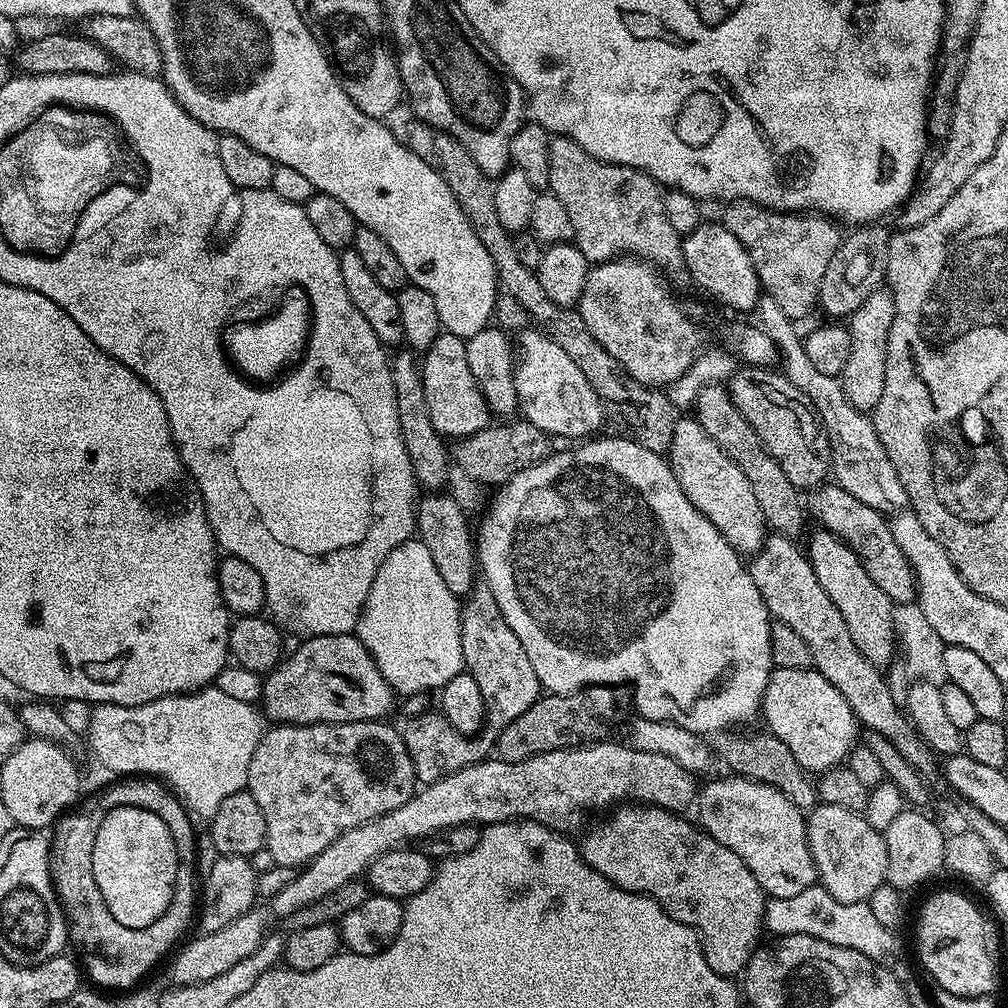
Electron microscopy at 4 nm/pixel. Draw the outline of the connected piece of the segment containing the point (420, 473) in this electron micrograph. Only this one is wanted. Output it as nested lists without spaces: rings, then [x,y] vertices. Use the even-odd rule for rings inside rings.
[[[399,349],[390,362],[394,378],[395,401],[398,405],[399,432],[410,456],[411,468],[414,470],[416,483],[425,491],[438,492],[448,480],[448,464],[450,468],[450,452],[440,432],[434,430],[430,421],[429,407],[426,406],[425,387],[422,386],[421,374],[417,357],[411,349]]]

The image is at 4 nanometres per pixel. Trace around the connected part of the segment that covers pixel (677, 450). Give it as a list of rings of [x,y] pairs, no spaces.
[[[695,418],[677,419],[666,459],[672,465],[672,472],[678,478],[678,486],[682,486],[683,493],[730,542],[732,548],[742,556],[756,554],[768,536],[768,527],[754,488],[750,486],[746,474],[734,466],[722,446],[718,446],[718,442],[702,430]]]

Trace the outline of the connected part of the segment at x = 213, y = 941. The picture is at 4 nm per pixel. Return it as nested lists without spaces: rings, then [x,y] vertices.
[[[620,742],[620,744],[608,743],[586,743],[579,747],[554,749],[514,763],[489,758],[464,767],[460,771],[455,771],[454,774],[450,774],[436,783],[421,787],[398,810],[391,811],[390,814],[380,815],[378,818],[348,830],[336,838],[334,842],[326,846],[325,850],[322,850],[320,855],[309,861],[300,873],[297,873],[294,882],[290,882],[290,886],[286,886],[286,890],[274,894],[274,898],[257,903],[249,912],[242,914],[242,918],[234,918],[234,922],[230,922],[230,926],[222,926],[222,930],[197,935],[197,940],[189,939],[171,957],[171,960],[173,959],[172,969],[168,972],[169,978],[172,979],[171,983],[176,986],[197,984],[198,982],[206,982],[210,978],[218,978],[218,974],[226,974],[226,970],[230,970],[230,966],[242,962],[242,958],[250,958],[250,954],[254,954],[254,950],[258,950],[264,937],[273,931],[272,923],[275,920],[276,923],[283,922],[287,916],[294,914],[294,910],[302,910],[302,906],[309,905],[310,902],[317,901],[323,895],[330,894],[331,890],[361,877],[367,867],[382,854],[424,839],[442,829],[449,829],[450,826],[464,824],[487,826],[506,820],[532,820],[535,824],[551,828],[553,832],[573,834],[572,832],[576,831],[579,833],[589,823],[588,812],[600,812],[603,808],[612,810],[625,802],[651,804],[653,808],[664,808],[668,812],[677,814],[683,813],[685,811],[683,808],[688,808],[691,804],[693,807],[698,796],[697,777],[693,773],[682,770],[682,766],[678,766],[678,762],[674,762],[670,758],[662,758],[662,754],[646,754],[642,750],[629,748],[624,742]]]

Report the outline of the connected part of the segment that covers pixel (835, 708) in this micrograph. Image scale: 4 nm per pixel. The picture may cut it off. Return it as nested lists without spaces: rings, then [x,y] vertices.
[[[773,667],[764,691],[762,720],[763,716],[765,722],[768,723],[765,724],[767,731],[774,733],[778,742],[786,745],[790,754],[794,754],[794,758],[798,758],[798,766],[802,766],[809,774],[819,774],[831,768],[841,767],[858,744],[858,736],[856,739],[858,721],[850,704],[814,667],[802,670]]]

